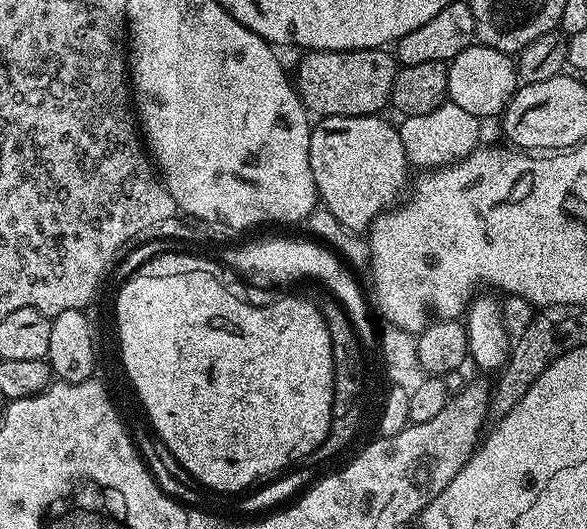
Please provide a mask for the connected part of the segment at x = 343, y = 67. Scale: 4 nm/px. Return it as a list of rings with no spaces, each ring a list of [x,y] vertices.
[[[371,47],[357,51],[308,51],[300,59],[294,71],[294,86],[300,93],[300,99],[309,112],[327,117],[362,117],[363,115],[380,115],[383,107],[389,106],[392,97],[394,77],[398,70],[396,56],[391,50]]]

